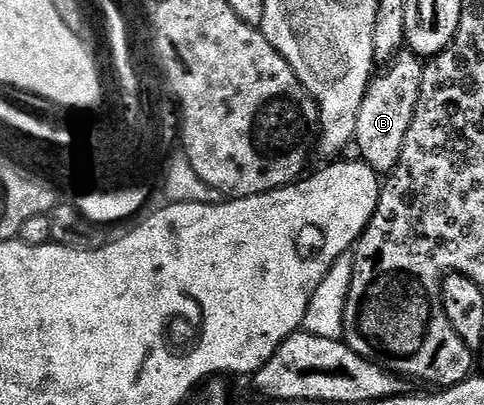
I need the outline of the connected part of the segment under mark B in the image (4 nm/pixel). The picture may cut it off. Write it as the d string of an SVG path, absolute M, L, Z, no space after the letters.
M403 49L391 63L371 78L360 116L356 123L355 145L360 147L361 160L379 175L388 175L398 166L403 151L404 138L415 117L416 103L419 102L420 86L423 83L425 66L421 58L409 49Z

